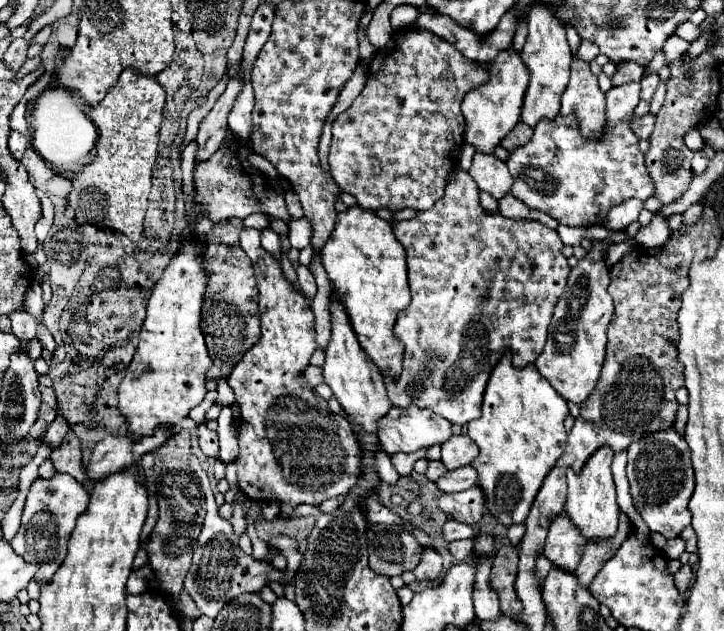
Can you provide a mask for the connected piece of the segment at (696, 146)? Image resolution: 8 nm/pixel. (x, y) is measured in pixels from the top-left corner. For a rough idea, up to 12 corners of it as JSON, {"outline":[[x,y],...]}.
{"outline":[[689,129],[685,133],[685,145],[691,151],[703,149],[699,129]]}

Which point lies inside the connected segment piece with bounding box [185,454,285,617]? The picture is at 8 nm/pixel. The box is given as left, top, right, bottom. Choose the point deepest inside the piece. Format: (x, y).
(220, 572)

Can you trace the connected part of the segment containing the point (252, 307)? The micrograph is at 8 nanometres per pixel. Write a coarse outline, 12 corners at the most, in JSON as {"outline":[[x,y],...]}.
{"outline":[[243,219],[215,223],[203,257],[207,379],[227,379],[261,333]]}

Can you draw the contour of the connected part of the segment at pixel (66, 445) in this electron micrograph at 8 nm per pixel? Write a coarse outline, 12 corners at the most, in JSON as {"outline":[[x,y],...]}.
{"outline":[[69,431],[55,453],[53,467],[89,485],[83,473],[81,443]]}

